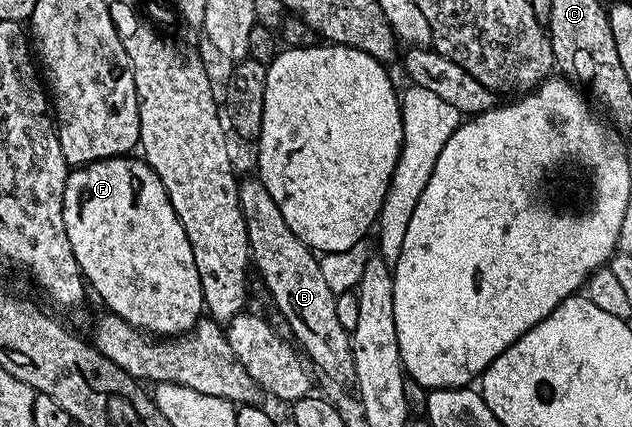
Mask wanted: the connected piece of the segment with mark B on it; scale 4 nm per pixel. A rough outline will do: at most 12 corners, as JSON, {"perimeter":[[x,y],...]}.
{"perimeter":[[262,179],[238,199],[253,265],[293,341],[326,374],[354,373],[351,331],[315,251]]}

